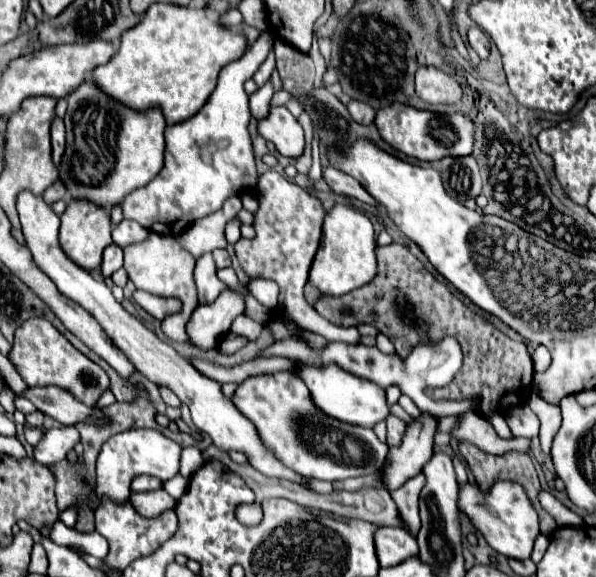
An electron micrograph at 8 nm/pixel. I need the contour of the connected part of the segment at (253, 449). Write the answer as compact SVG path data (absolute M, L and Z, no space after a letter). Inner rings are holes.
M24 190L16 198L16 208L20 214L26 246L30 248L36 266L48 278L52 278L56 288L62 294L66 294L66 298L70 298L72 302L86 308L100 322L100 326L106 330L106 334L126 354L126 358L130 358L130 362L134 364L134 368L142 376L146 376L156 386L168 386L190 408L196 428L206 432L212 438L214 446L218 446L224 452L238 450L238 452L246 454L248 464L268 478L282 478L282 480L290 480L290 482L296 482L296 484L308 488L308 482L300 474L296 474L294 470L284 466L278 458L274 458L274 452L262 442L262 438L258 438L254 424L242 412L238 412L238 408L234 406L234 402L230 398L226 398L222 394L222 388L218 382L214 382L214 380L202 376L198 370L194 370L194 366L186 358L182 358L172 346L162 342L140 320L136 320L132 314L128 314L122 308L122 304L116 302L116 298L112 296L110 288L104 282L96 282L84 268L80 268L76 262L72 262L64 254L64 250L60 248L60 242L58 242L60 218L52 212L52 208L42 198Z

